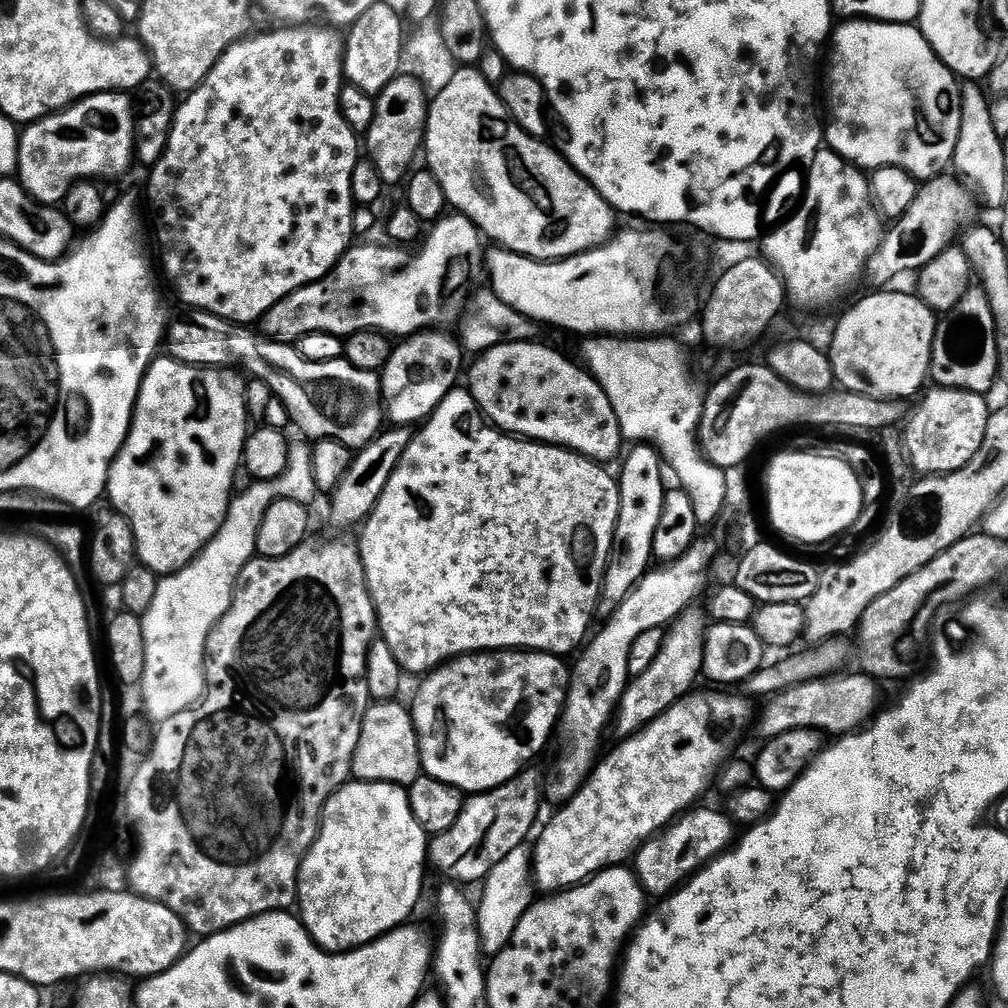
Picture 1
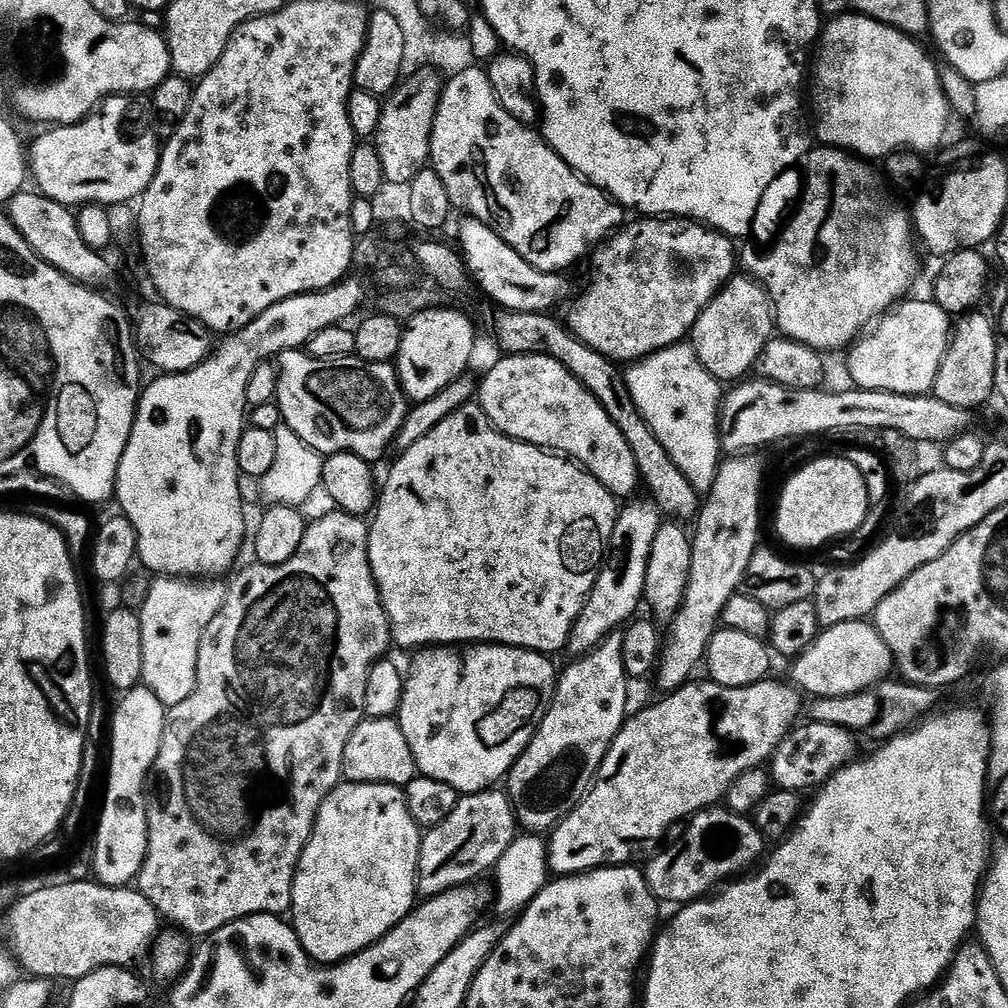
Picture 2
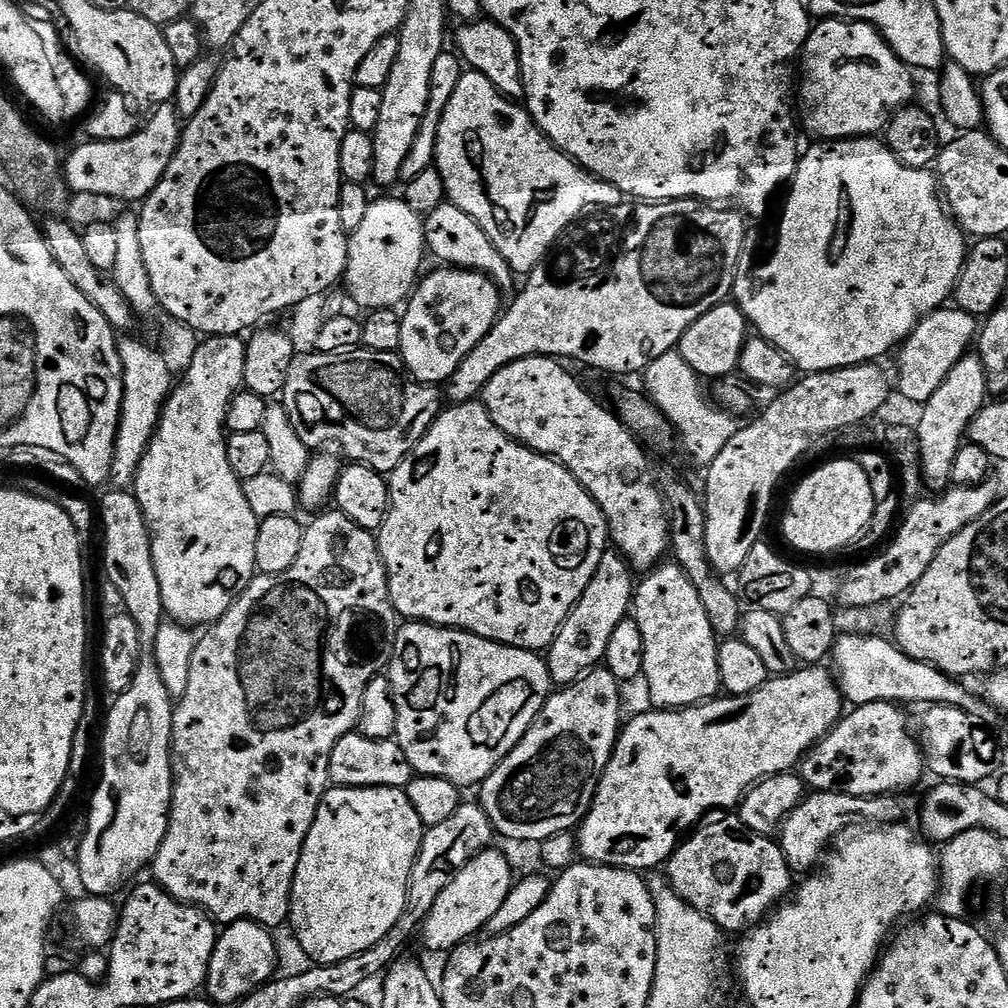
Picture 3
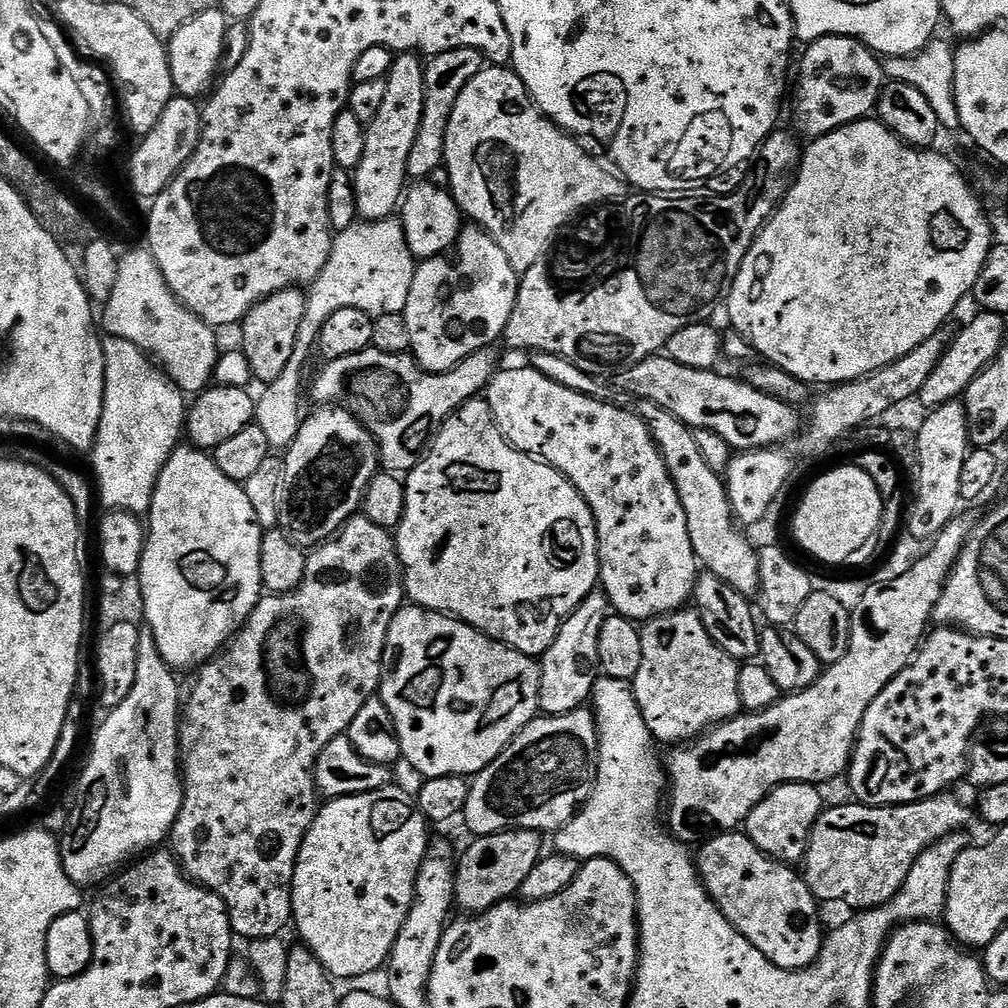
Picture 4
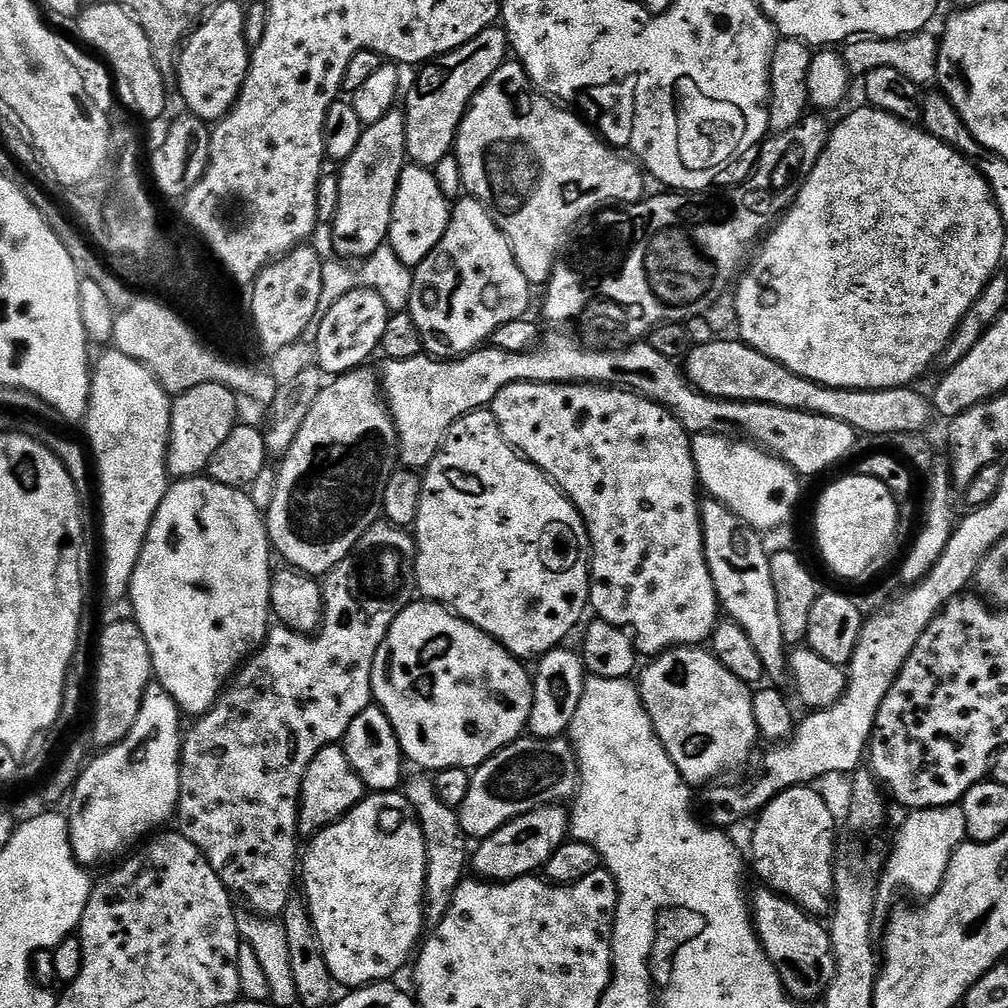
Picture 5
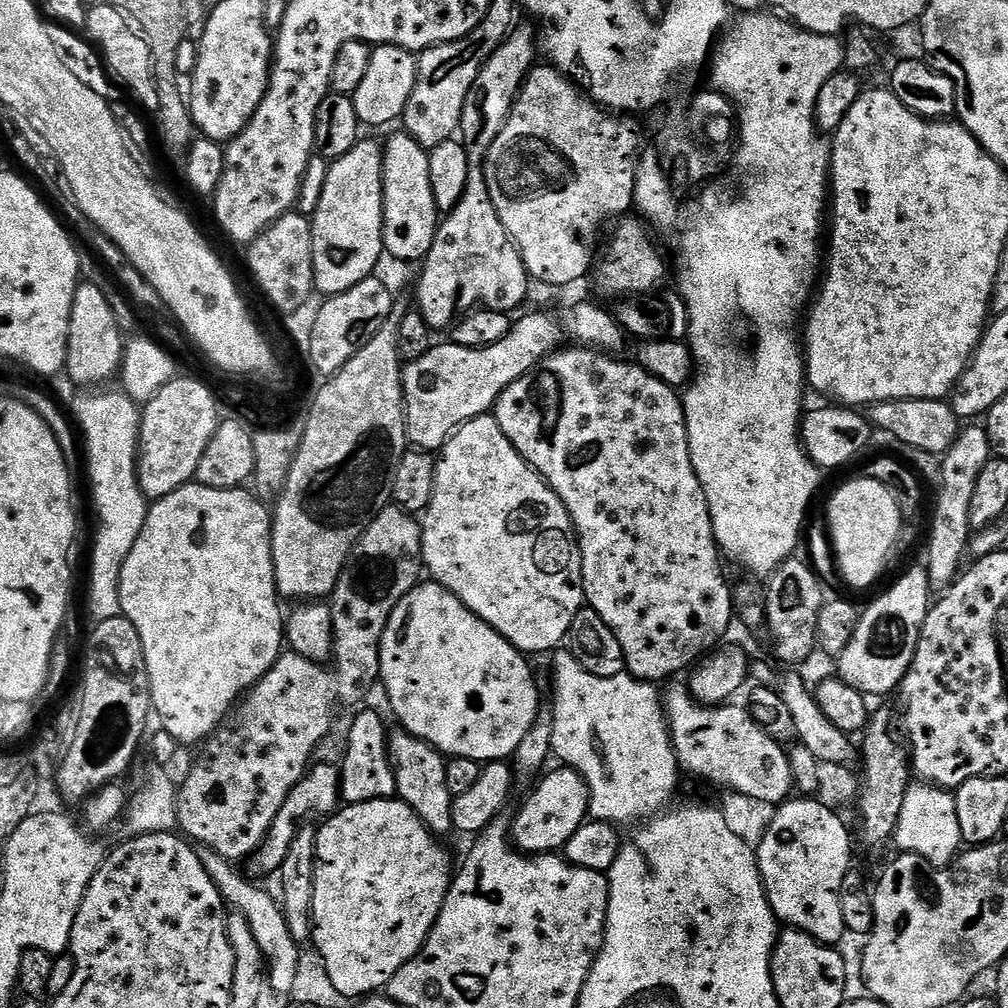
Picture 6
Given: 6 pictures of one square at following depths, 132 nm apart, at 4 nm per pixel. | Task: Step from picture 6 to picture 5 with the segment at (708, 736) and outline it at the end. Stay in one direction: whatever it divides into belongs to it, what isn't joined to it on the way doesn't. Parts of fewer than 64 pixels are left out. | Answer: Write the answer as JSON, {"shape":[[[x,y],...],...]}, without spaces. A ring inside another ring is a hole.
{"shape":[[[681,646],[669,648],[655,658],[647,661],[648,665],[639,673],[638,687],[644,709],[652,720],[656,737],[662,742],[666,754],[680,771],[680,777],[689,786],[707,785],[719,774],[720,768],[736,768],[739,764],[747,765],[753,755],[752,747],[758,741],[754,710],[753,693],[749,685],[740,681],[717,658],[712,650],[704,646]]]}

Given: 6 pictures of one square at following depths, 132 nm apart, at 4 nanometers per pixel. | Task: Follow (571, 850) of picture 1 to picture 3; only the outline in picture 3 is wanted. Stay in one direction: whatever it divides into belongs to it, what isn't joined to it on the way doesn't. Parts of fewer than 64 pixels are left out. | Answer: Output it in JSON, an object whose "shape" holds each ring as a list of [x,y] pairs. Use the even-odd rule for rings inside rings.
{"shape":[[[812,666],[807,670],[797,670],[794,672],[789,672],[786,676],[777,676],[775,678],[769,678],[760,688],[756,688],[752,693],[744,696],[735,696],[724,694],[719,698],[713,698],[711,700],[705,700],[703,704],[695,705],[691,708],[678,708],[675,710],[651,710],[652,712],[644,712],[641,716],[636,716],[632,721],[625,723],[623,725],[622,731],[619,736],[616,737],[616,748],[612,752],[612,757],[610,758],[610,762],[606,766],[606,770],[602,774],[602,778],[600,779],[600,785],[598,786],[598,790],[596,791],[596,797],[594,798],[594,802],[590,806],[590,810],[584,815],[584,819],[578,828],[578,852],[581,857],[585,861],[591,862],[593,864],[603,864],[605,868],[627,868],[629,870],[645,870],[644,868],[656,868],[659,866],[667,865],[668,860],[672,857],[672,853],[676,851],[678,845],[681,843],[682,837],[689,830],[695,829],[697,825],[701,823],[705,819],[703,818],[707,812],[712,812],[715,808],[728,808],[724,810],[732,810],[739,805],[740,801],[744,798],[744,793],[748,791],[748,789],[752,788],[755,784],[759,784],[760,781],[765,780],[767,776],[776,776],[779,772],[790,772],[793,771],[803,761],[804,757],[808,755],[809,752],[812,751],[813,748],[816,747],[817,744],[820,743],[821,740],[824,739],[825,736],[828,735],[829,732],[832,731],[833,728],[836,727],[837,724],[840,723],[842,719],[842,711],[840,712],[840,704],[842,705],[842,693],[840,690],[839,683],[834,679],[833,673],[831,671],[827,672],[827,667],[824,666]]]}

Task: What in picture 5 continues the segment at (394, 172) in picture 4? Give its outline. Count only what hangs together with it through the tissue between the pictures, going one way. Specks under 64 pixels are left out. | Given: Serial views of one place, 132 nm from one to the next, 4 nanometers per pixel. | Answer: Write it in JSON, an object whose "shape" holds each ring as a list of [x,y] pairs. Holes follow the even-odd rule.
{"shape":[[[393,110],[386,114],[386,118],[365,127],[358,146],[354,146],[354,154],[350,154],[350,158],[343,161],[338,173],[340,185],[338,186],[337,214],[330,223],[332,236],[336,239],[335,255],[337,257],[359,262],[387,241],[398,178],[406,167],[405,146],[404,114],[403,111]]]}

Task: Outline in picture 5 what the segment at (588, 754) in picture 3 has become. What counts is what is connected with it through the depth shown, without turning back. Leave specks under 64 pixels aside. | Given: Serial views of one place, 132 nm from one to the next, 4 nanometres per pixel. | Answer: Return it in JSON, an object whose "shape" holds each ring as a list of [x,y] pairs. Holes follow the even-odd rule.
{"shape":[[[525,734],[495,752],[471,773],[471,777],[470,790],[466,790],[466,800],[458,810],[460,829],[465,837],[483,838],[536,808],[571,801],[578,791],[580,767],[576,765],[576,751],[572,749],[571,739],[538,740]]]}

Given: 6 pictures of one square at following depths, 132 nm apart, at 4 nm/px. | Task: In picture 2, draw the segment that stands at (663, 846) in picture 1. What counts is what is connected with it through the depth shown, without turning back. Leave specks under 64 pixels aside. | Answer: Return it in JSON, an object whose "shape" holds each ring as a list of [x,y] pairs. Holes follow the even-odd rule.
{"shape":[[[713,806],[698,812],[691,817],[688,826],[684,832],[684,845],[673,854],[672,861],[668,861],[664,856],[656,856],[652,861],[647,861],[648,884],[652,887],[657,901],[673,900],[676,906],[699,901],[713,890],[719,889],[725,882],[731,881],[737,874],[747,873],[744,871],[760,855],[765,855],[765,833],[757,828],[747,815],[731,811],[727,807]]]}

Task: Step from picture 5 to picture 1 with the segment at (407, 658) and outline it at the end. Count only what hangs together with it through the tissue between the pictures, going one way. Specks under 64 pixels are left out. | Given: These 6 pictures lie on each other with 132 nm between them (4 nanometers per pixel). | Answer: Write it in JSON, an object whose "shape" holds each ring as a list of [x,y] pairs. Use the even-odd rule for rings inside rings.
{"shape":[[[493,650],[490,652],[478,652],[475,654],[469,654],[467,656],[457,656],[455,660],[448,661],[447,664],[441,664],[439,668],[427,673],[423,677],[424,680],[420,684],[420,689],[416,692],[416,701],[413,704],[410,704],[410,711],[412,713],[412,721],[416,727],[416,733],[420,739],[420,766],[425,776],[433,776],[438,778],[438,782],[446,782],[450,786],[460,789],[461,792],[465,794],[475,794],[475,793],[484,793],[492,790],[493,788],[502,787],[503,784],[510,782],[514,777],[519,775],[522,771],[527,769],[532,759],[543,750],[544,747],[549,747],[550,741],[553,739],[554,733],[557,731],[558,725],[560,723],[560,714],[564,710],[564,704],[568,700],[568,686],[570,683],[570,668],[569,665],[564,665],[565,661],[559,656],[552,655],[551,652],[534,652],[531,650]]]}

